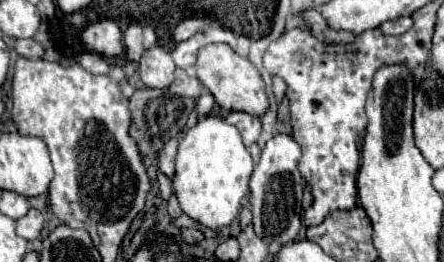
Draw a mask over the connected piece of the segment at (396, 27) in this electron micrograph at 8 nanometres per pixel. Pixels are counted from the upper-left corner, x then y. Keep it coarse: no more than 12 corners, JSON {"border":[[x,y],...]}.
{"border":[[410,17],[380,25],[386,35],[402,35],[412,27]]}

